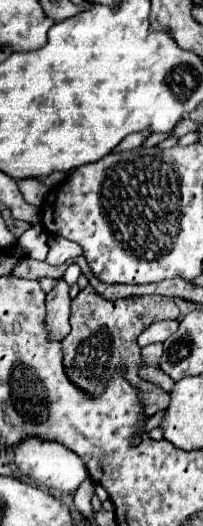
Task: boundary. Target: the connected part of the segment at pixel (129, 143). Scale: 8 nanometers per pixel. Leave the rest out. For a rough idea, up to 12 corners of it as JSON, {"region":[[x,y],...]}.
{"region":[[149,131],[127,135],[111,153],[141,147]]}

